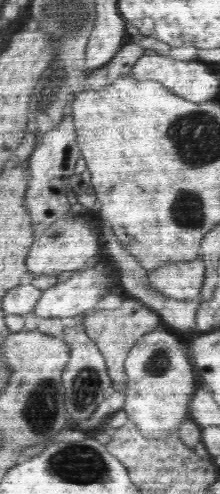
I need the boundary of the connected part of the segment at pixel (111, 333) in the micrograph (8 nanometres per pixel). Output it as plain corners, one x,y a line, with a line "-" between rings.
136,299
123,300
122,306
117,309
92,310
83,314
85,331
102,353
108,369
108,377
112,379
112,390
122,389
126,386
128,376
125,370
126,357
130,350
139,342
141,337
147,333
152,333
160,324
160,317
150,310
145,304

